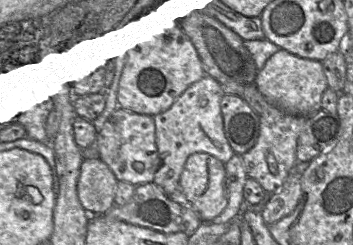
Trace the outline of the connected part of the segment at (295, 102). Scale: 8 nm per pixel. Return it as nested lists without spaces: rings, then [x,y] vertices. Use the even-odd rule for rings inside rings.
[[[283,48],[266,61],[258,71],[254,84],[271,105],[303,117],[310,117],[322,109],[322,96],[329,88],[322,62],[301,58]]]

